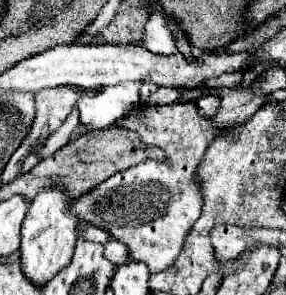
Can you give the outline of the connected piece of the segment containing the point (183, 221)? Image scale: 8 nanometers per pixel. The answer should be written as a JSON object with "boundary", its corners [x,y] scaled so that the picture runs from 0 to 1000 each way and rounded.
{"boundary":[[[671,346],[587,359],[490,353],[399,420],[476,447],[497,488],[566,502],[580,542],[510,542],[385,597],[308,658],[266,671],[245,692],[245,719],[280,753],[315,753],[371,780],[399,814],[441,827],[462,888],[503,888],[524,929],[552,929],[622,875],[650,793],[692,746],[706,664],[678,590],[720,502],[748,475],[748,441],[734,441],[734,400],[699,400]]]}

